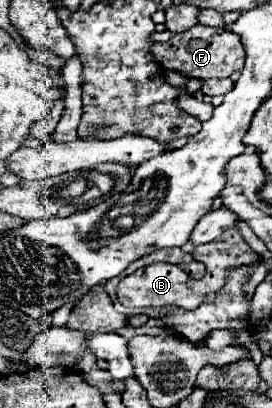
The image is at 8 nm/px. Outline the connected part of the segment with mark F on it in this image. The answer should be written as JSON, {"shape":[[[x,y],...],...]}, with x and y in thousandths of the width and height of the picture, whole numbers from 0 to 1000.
{"shape":[[[717,59],[680,78],[636,83],[621,103],[563,103],[555,132],[599,167],[643,172],[680,191],[724,191],[739,201],[776,191],[835,191],[842,181],[886,172],[901,157],[901,113],[864,78],[746,59]]]}

